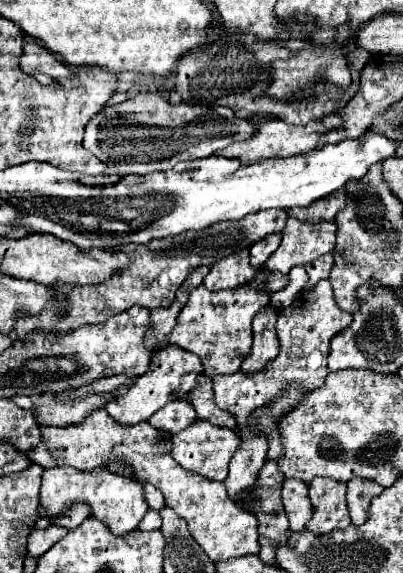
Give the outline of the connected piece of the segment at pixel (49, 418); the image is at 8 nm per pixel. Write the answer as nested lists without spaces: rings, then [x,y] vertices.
[[[120,386],[114,394],[88,394],[74,400],[62,400],[52,394],[38,396],[34,402],[34,416],[40,426],[74,426],[82,422],[90,412],[104,408],[110,400],[118,400],[130,386]]]

